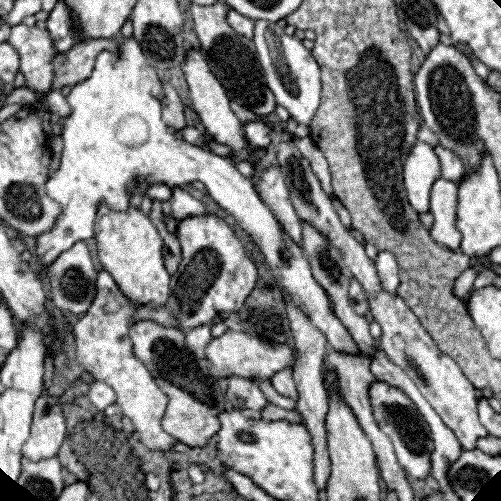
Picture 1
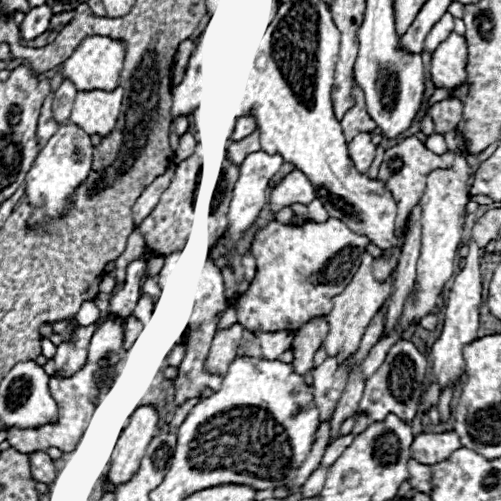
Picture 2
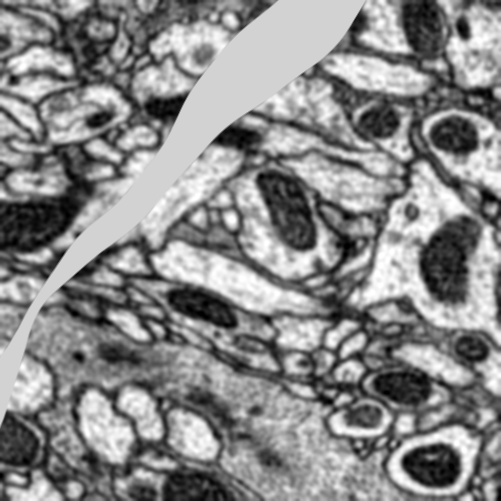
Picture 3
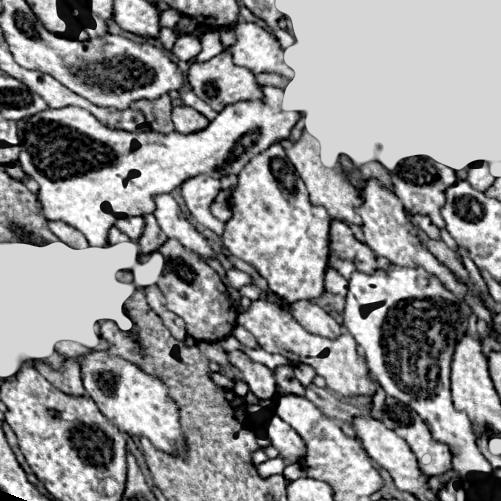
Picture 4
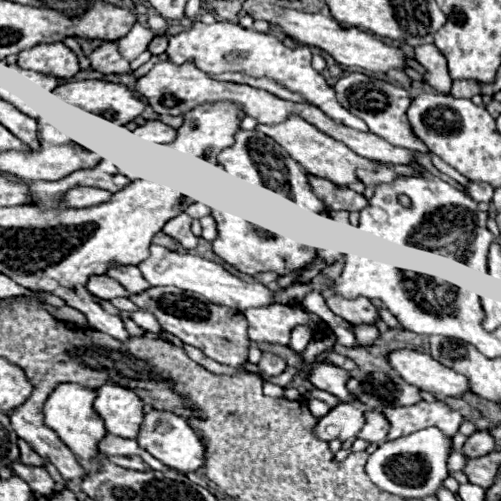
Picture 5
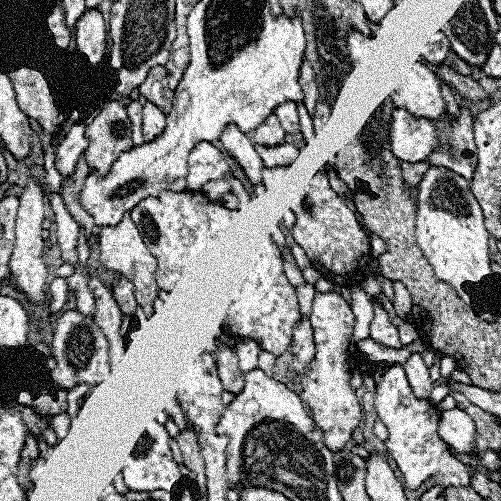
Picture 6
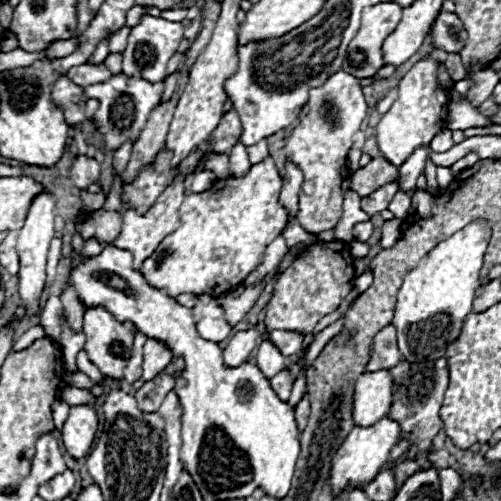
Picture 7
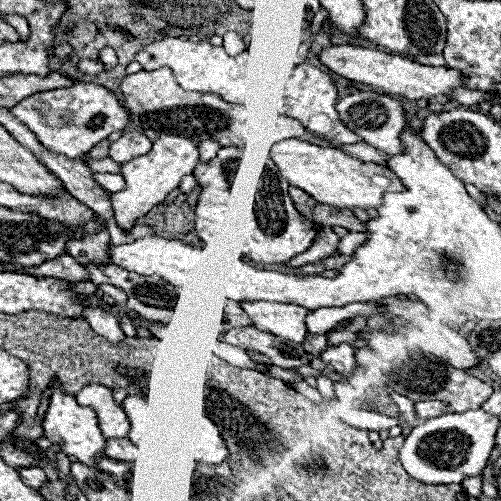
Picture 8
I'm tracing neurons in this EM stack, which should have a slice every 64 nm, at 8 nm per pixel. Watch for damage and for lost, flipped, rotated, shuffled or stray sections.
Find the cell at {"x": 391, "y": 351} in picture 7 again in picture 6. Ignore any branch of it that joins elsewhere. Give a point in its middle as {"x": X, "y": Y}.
{"x": 414, "y": 173}

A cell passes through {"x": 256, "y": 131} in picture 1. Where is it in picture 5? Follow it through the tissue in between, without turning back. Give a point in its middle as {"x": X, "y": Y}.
{"x": 325, "y": 377}

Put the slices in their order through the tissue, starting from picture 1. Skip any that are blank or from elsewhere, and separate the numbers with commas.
1, 8, 3, 5, 2, 4, 6, 7

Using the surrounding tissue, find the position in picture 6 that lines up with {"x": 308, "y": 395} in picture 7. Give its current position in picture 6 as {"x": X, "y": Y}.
{"x": 315, "y": 108}

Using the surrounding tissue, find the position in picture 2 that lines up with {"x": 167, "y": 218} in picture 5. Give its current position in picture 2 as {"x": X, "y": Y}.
{"x": 310, "y": 180}

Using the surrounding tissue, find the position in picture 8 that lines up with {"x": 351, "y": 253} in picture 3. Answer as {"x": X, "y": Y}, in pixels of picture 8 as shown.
{"x": 325, "y": 241}

